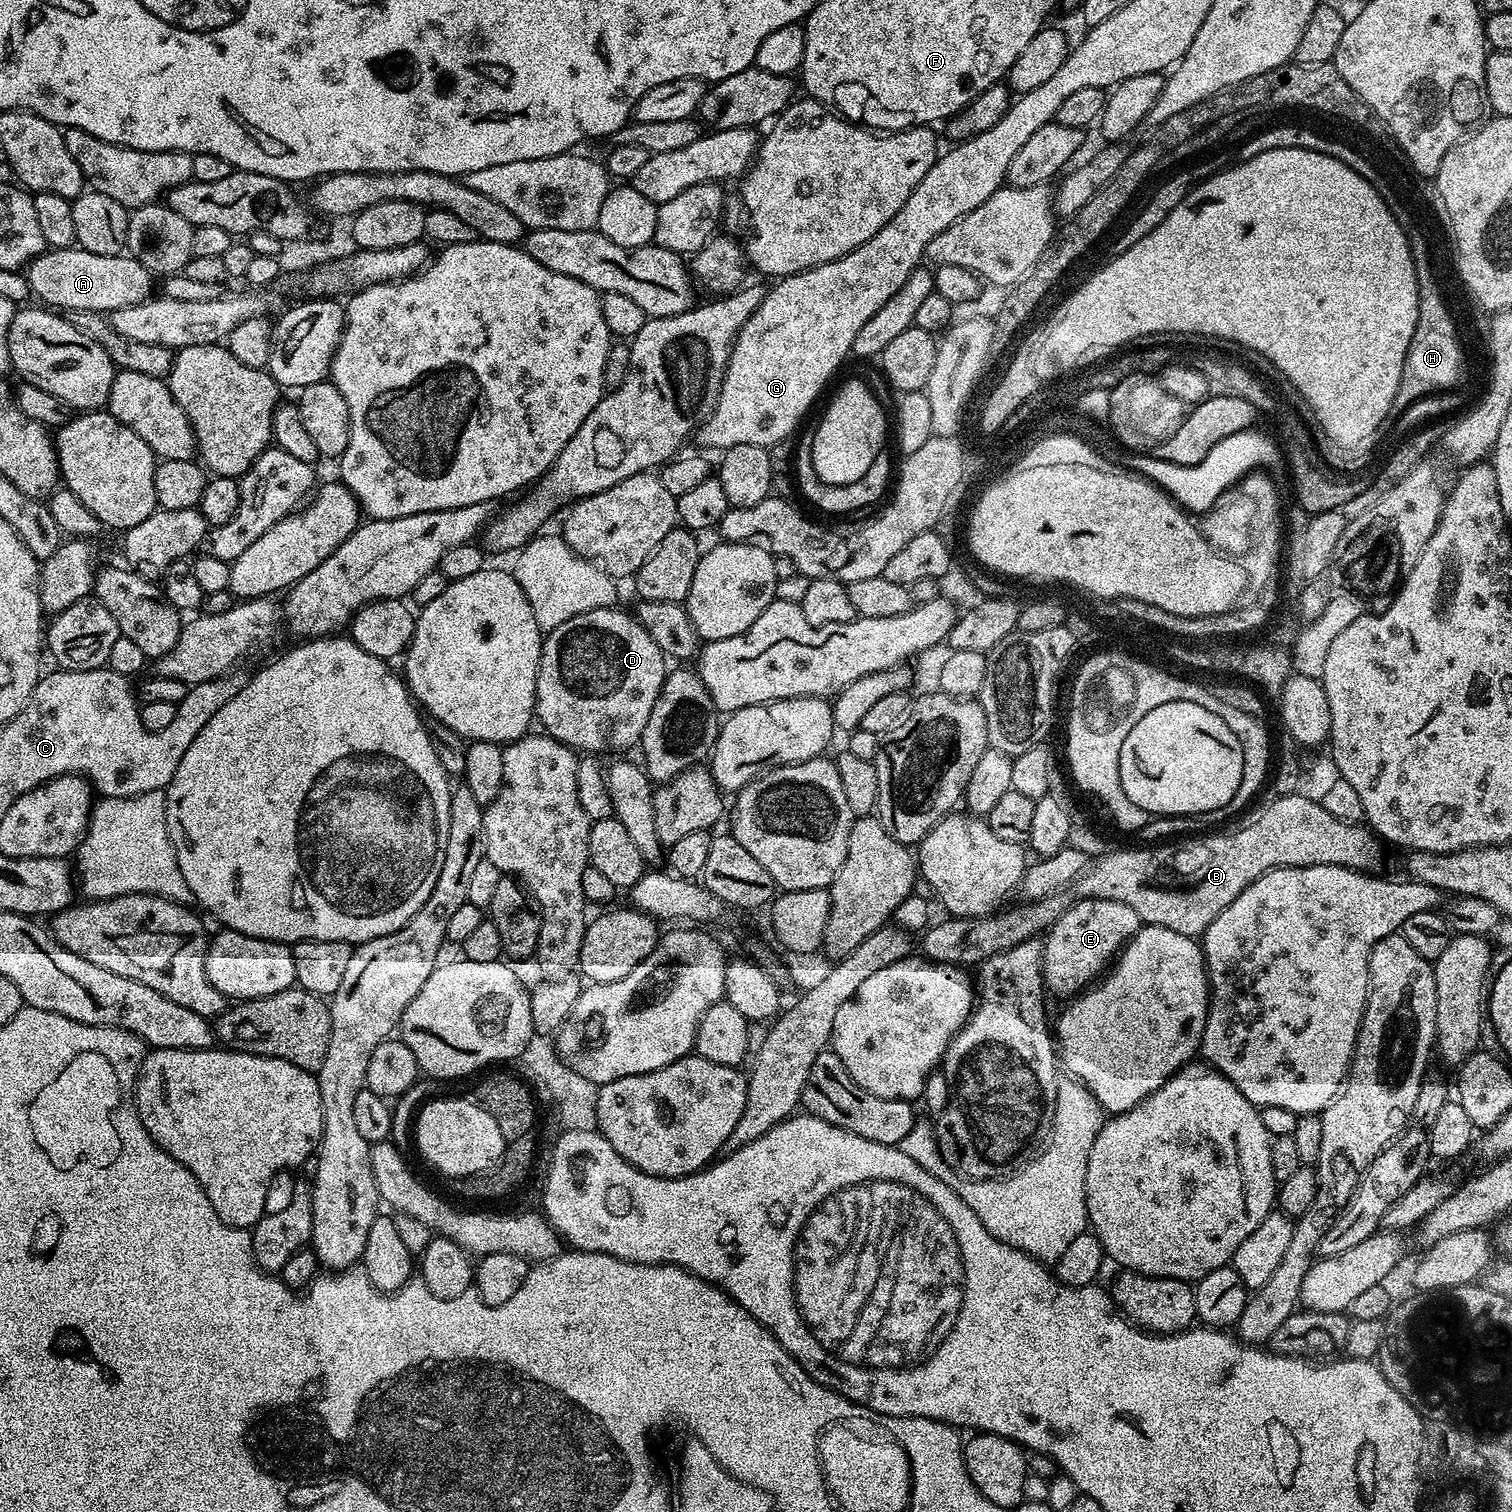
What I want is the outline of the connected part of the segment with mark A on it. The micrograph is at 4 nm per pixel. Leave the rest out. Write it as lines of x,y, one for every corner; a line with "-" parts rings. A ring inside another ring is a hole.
79,246
44,251
28,265
26,275
31,295
52,310
94,310
111,314
122,306
137,304
153,295
153,273
141,268
131,256
90,254
90,250

